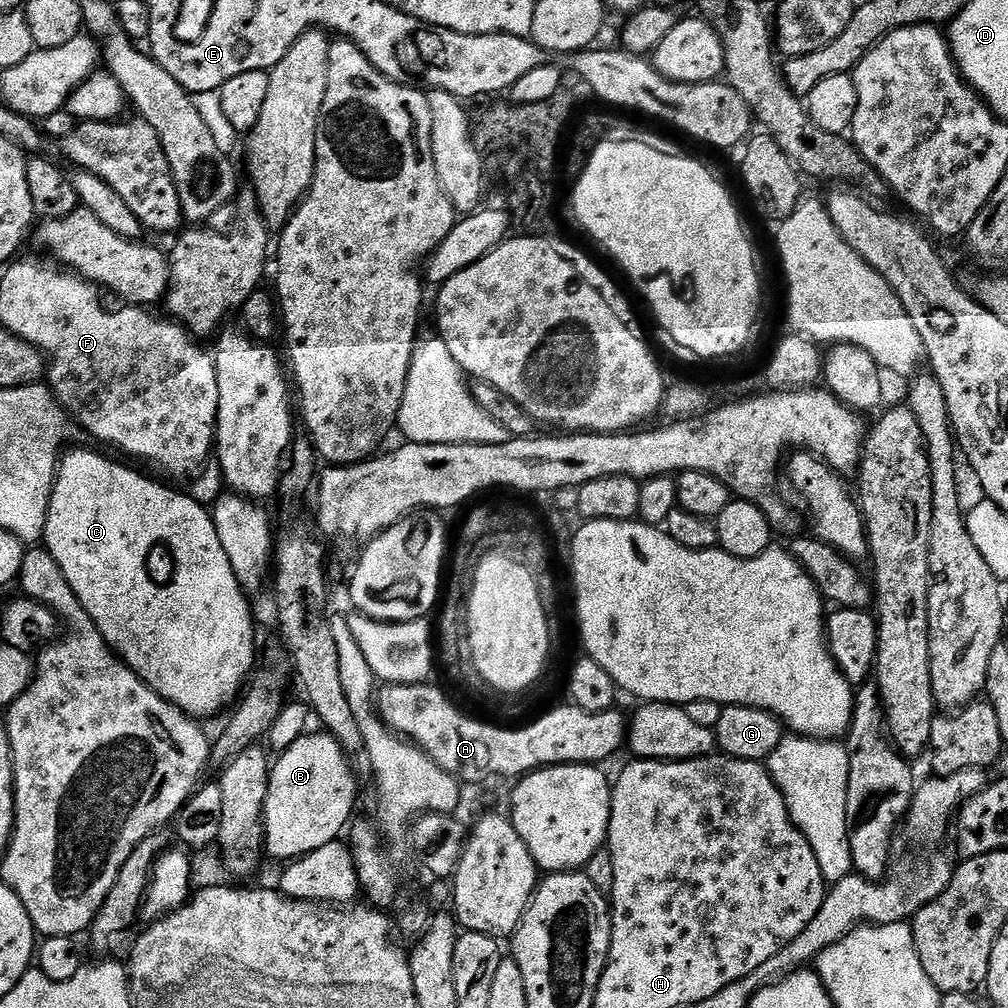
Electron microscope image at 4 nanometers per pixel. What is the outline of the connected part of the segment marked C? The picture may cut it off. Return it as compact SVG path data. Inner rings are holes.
M88 448L68 450L52 484L42 544L62 566L70 590L78 594L109 648L150 690L193 718L216 716L227 704L237 703L244 679L254 672L258 625L253 605L222 550L212 512L195 496L183 496Z

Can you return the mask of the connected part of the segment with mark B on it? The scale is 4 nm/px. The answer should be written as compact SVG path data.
M323 730L314 732L300 736L294 746L279 753L268 773L268 793L264 803L264 846L269 857L272 855L283 862L299 860L322 846L339 841L340 831L349 827L348 819L356 808L358 781L350 757L333 736Z

